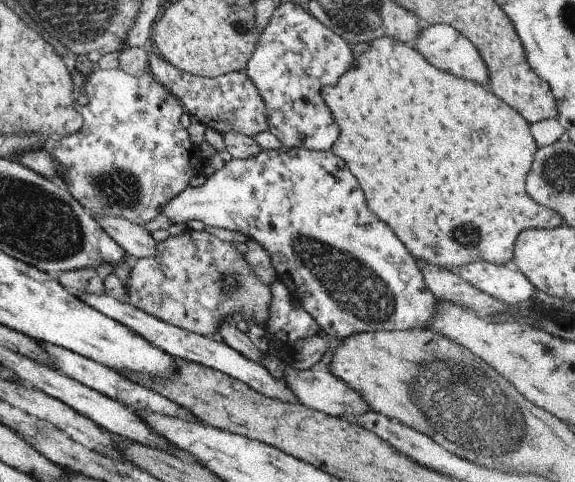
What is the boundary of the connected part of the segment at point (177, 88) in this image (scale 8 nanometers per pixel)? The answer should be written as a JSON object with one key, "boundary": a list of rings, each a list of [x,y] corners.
{"boundary":[[[155,51],[147,59],[148,72],[179,101],[185,113],[196,117],[198,123],[206,128],[221,134],[234,132],[251,138],[257,133],[269,131],[266,106],[244,71],[225,73],[213,78],[200,77],[170,65]]]}

